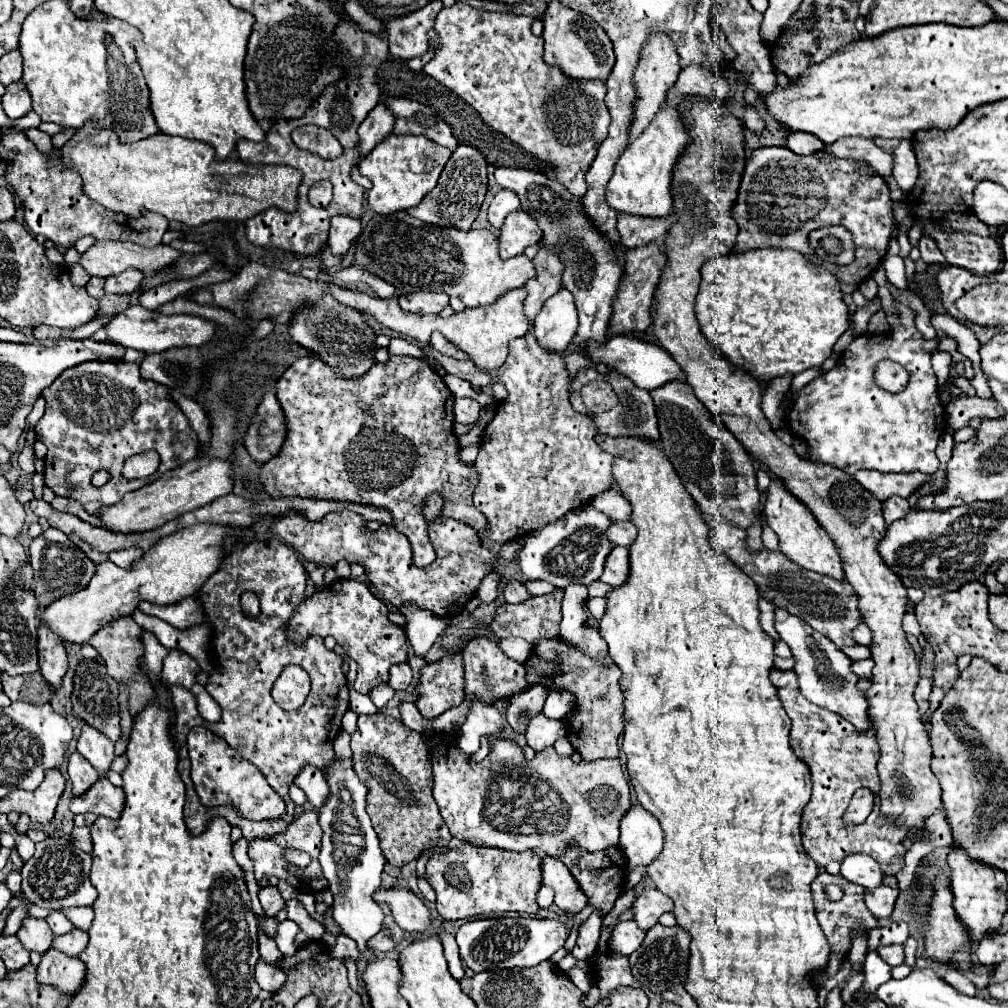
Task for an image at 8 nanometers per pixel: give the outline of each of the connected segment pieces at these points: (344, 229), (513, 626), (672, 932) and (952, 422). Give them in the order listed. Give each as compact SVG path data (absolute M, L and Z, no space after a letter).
M336 216L330 220L330 234L328 234L328 250L342 258L350 250L352 242L360 234L360 220L348 218L348 216Z
M554 590L552 594L532 596L526 602L510 606L510 624L504 628L504 632L500 636L518 636L518 638L524 638L532 646L536 645L540 640L544 640L544 638L558 638L562 596L564 596L562 590Z
M656 924L646 932L646 938L642 946L630 956L630 968L634 978L648 988L650 992L662 994L664 990L670 990L676 984L684 984L686 972L688 972L688 956L690 956L690 934L682 928L666 928Z
M956 398L954 402L950 402L946 406L946 422L952 428L952 432L956 432L958 428L966 426L972 418L1000 418L1004 416L1006 410L998 404L996 398L984 400L984 398Z

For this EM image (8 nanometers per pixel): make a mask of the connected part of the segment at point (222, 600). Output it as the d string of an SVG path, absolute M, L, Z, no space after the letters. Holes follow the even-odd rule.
M272 538L272 540L256 540L256 542L250 542L248 546L242 546L242 548L234 548L234 552L230 552L230 556L222 562L220 570L214 572L200 588L198 592L198 600L206 612L206 618L212 626L212 638L210 638L210 644L208 644L208 652L210 652L210 660L212 660L212 674L208 678L208 683L205 688L207 692L216 698L216 702L220 704L222 708L222 718L220 722L211 725L211 730L224 738L234 750L238 750L246 760L250 760L254 766L260 768L260 772L264 774L264 778L268 780L268 784L280 792L280 796L284 796L284 802L288 806L288 812L282 820L263 820L260 822L250 822L250 820L242 818L236 808L232 806L217 806L212 810L204 808L200 802L198 802L198 796L196 796L196 790L194 790L194 784L190 780L190 766L188 766L188 758L186 758L186 734L190 732L192 726L198 726L202 724L202 716L198 714L196 710L196 698L190 690L186 690L184 686L168 686L168 692L172 696L172 708L174 708L174 730L176 730L176 742L178 742L178 774L182 778L182 782L186 784L186 804L184 804L184 820L186 820L186 828L192 836L198 836L206 830L206 826L210 824L210 820L216 816L224 817L230 826L238 826L242 830L242 836L246 840L266 840L266 838L274 838L282 832L286 832L286 828L290 826L290 822L294 820L294 812L292 812L292 800L288 796L288 788L290 784L294 782L294 778L300 774L300 770L306 766L306 764L312 764L316 766L318 770L326 772L326 768L332 764L334 760L334 752L332 752L332 744L336 740L336 736L340 734L342 730L342 716L344 712L350 708L348 700L342 700L340 694L348 688L346 684L346 676L342 674L340 666L342 666L342 656L338 656L336 652L328 650L322 642L320 636L314 636L314 638L308 638L302 646L296 646L296 644L290 644L286 642L284 638L284 632L286 632L286 622L288 618L292 616L294 608L306 598L304 596L304 590L306 590L306 574L304 574L304 566L302 562L296 558L296 552L286 546L282 540L278 538ZM244 592L254 592L260 600L260 614L256 618L248 618L242 614L242 608L240 608L240 596ZM288 664L298 664L302 666L308 674L310 674L310 682L312 682L312 696L326 696L326 698L310 698L306 700L298 710L294 712L284 712L270 696L270 690L272 690L272 684L274 680L280 676L282 668L288 666Z

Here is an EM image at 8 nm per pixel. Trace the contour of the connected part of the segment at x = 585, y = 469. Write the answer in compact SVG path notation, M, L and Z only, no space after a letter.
M538 242L538 254L534 258L534 264L538 274L524 286L528 290L526 316L530 316L530 330L526 336L522 336L522 340L510 342L508 360L496 372L498 382L502 382L508 390L508 398L496 408L496 416L482 436L478 458L474 464L478 468L474 506L486 516L486 540L494 544L516 540L538 528L544 528L546 524L560 520L566 512L586 506L598 492L606 490L612 484L612 456L608 452L602 452L602 448L594 442L594 420L588 414L574 412L568 400L570 384L564 358L552 352L542 352L542 348L538 348L538 344L534 342L532 334L534 316L540 312L542 304L552 294L556 294L558 288L562 288L564 262L558 256L558 246L546 246L544 242Z

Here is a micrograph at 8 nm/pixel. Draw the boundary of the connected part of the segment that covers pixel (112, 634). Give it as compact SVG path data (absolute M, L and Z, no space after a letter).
M130 616L128 618L118 618L112 624L108 624L106 628L100 628L88 642L102 656L108 674L118 684L124 684L128 688L128 708L130 708L130 716L134 720L138 716L138 712L142 712L156 696L154 688L150 686L150 680L146 676L146 672L142 672L142 668L140 668L140 662L142 662L142 656L144 656L142 628L138 628L138 624L134 624L134 620Z

